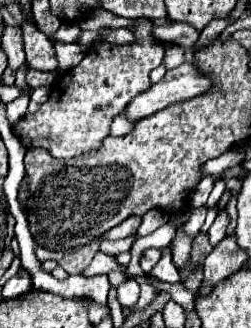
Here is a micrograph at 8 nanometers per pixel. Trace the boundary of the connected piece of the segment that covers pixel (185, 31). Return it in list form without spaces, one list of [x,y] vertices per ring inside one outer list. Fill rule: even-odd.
[[[172,22],[166,26],[154,26],[153,35],[166,42],[179,44],[183,47],[192,48],[198,41],[200,32],[188,23]]]

